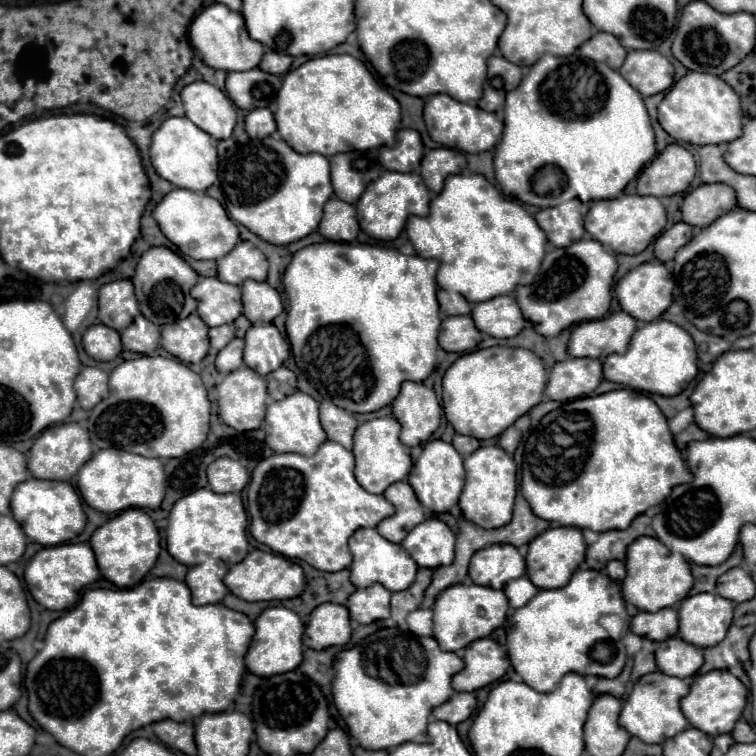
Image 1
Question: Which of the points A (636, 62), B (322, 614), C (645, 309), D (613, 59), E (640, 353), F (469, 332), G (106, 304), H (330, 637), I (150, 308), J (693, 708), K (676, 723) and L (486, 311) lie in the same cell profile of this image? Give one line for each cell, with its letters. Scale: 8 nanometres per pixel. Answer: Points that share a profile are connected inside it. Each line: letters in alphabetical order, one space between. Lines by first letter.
A
B H
C
D
E
F
G
I
J
K
L

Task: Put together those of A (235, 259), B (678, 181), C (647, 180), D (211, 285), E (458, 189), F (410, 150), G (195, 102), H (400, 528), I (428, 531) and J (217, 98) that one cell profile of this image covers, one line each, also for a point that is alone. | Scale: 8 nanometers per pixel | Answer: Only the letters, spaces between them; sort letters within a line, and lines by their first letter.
A
B C
D
E
F
G J
H
I

